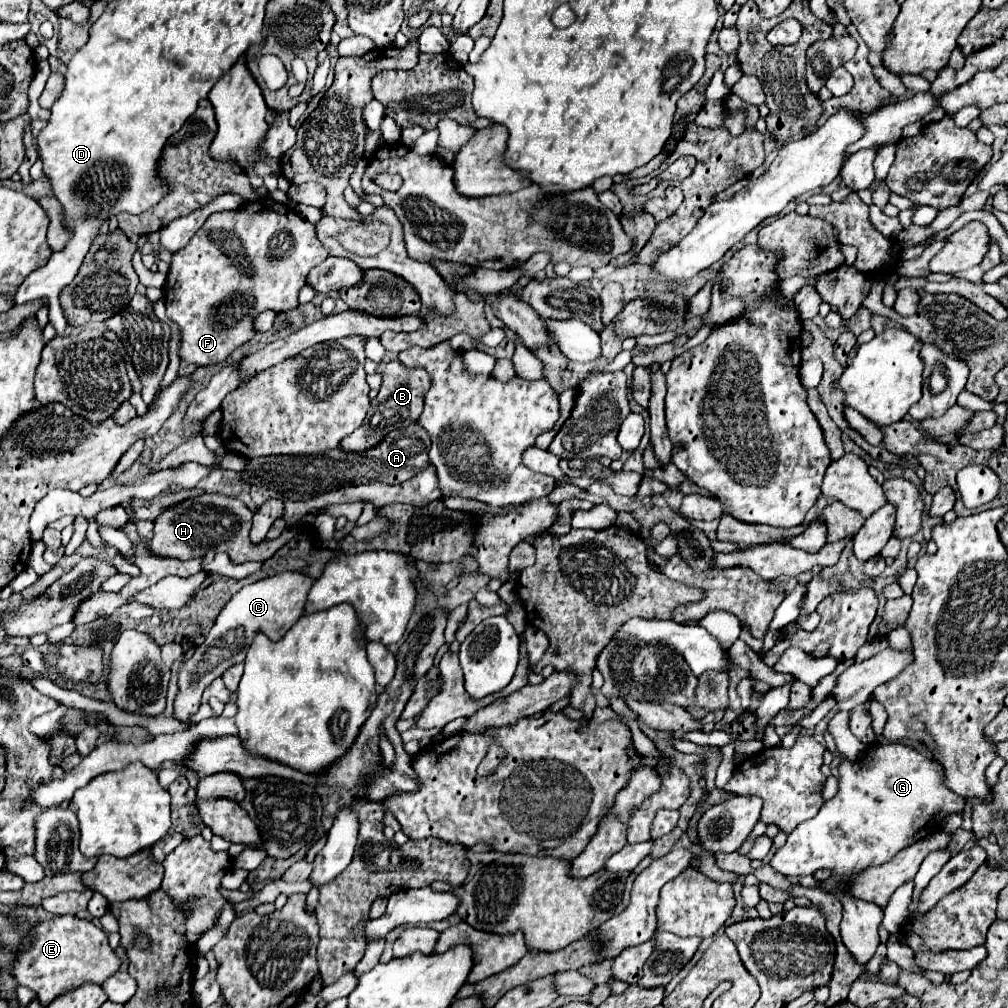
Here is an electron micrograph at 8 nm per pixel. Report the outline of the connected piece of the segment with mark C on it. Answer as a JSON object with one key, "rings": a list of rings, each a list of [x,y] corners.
{"rings":[[[283,572],[255,584],[241,588],[221,610],[205,642],[195,648],[195,654],[183,664],[179,672],[179,692],[173,700],[173,716],[177,720],[189,720],[201,706],[203,690],[223,672],[245,660],[245,652],[251,646],[257,632],[267,634],[271,640],[281,640],[285,632],[301,618],[309,588],[315,580],[301,572]]]}

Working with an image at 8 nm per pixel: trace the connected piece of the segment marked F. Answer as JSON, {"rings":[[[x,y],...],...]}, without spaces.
{"rings":[[[269,196],[247,202],[247,208],[243,206],[233,212],[211,214],[189,244],[179,252],[173,252],[167,282],[163,286],[167,316],[179,324],[183,334],[179,350],[181,358],[197,366],[225,362],[235,348],[255,334],[253,320],[257,314],[267,308],[279,308],[279,312],[297,308],[297,296],[305,286],[309,270],[315,268],[315,264],[321,264],[327,256],[327,250],[315,236],[315,226]]]}

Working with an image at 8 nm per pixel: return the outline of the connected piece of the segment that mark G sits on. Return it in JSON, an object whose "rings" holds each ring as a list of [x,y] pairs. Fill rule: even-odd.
{"rings":[[[873,744],[859,762],[839,764],[839,792],[833,800],[827,800],[819,814],[799,824],[785,846],[779,848],[769,866],[783,876],[805,876],[815,870],[829,868],[833,876],[851,876],[867,866],[879,866],[889,862],[899,850],[919,842],[931,834],[953,812],[961,810],[961,796],[953,794],[943,782],[943,768],[935,762],[903,744]]]}

